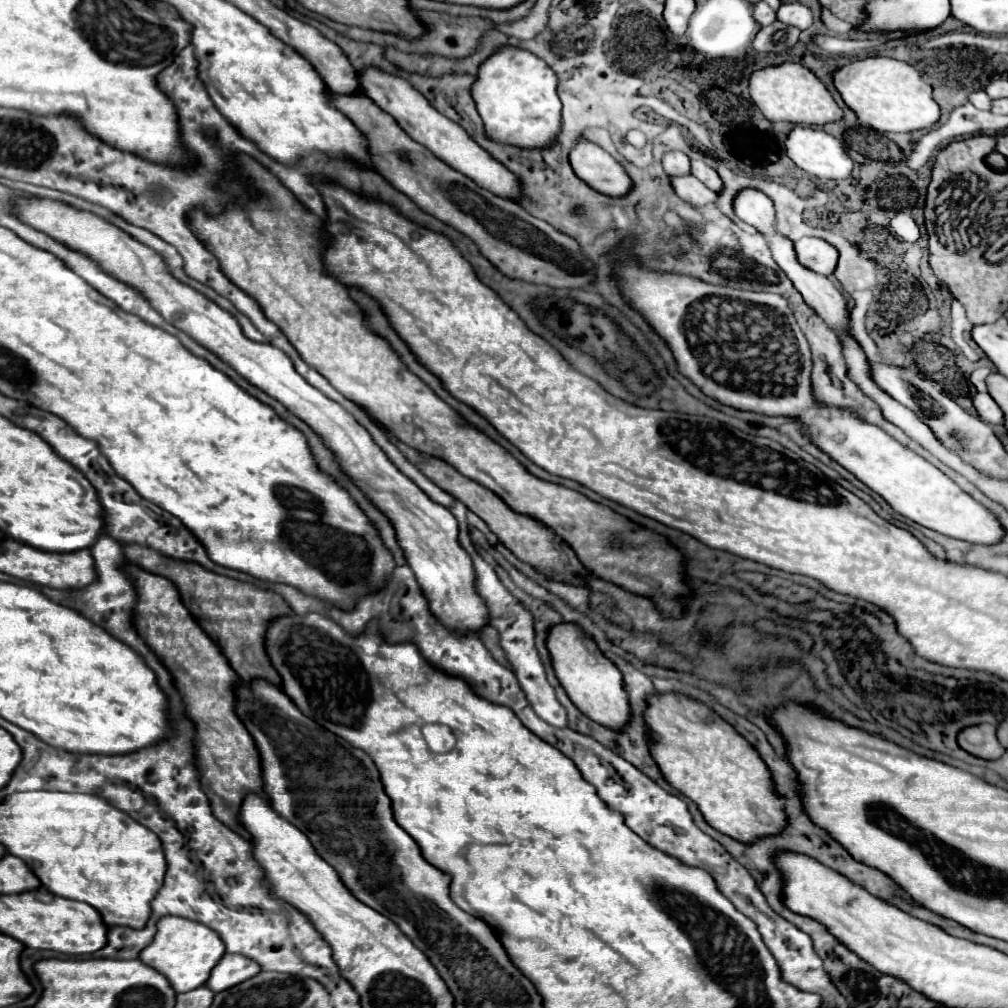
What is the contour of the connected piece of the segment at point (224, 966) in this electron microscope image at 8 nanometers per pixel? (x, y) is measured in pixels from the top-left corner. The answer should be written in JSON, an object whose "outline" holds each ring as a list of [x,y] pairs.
{"outline":[[[226,953],[218,965],[212,969],[206,987],[214,993],[230,989],[250,977],[254,977],[260,971],[260,965],[244,955],[236,955],[236,953]]]}

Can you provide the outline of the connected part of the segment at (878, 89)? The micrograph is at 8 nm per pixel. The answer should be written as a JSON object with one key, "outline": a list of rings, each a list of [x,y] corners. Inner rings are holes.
{"outline":[[[890,57],[858,59],[834,73],[834,85],[840,91],[844,103],[856,113],[858,121],[880,133],[932,129],[940,121],[940,105],[934,101],[932,87],[924,83],[920,73],[904,61]]]}

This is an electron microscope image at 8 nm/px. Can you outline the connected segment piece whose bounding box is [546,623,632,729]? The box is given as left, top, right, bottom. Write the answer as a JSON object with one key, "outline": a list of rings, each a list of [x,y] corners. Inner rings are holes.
{"outline":[[[556,625],[548,635],[548,651],[560,685],[566,689],[570,701],[592,721],[606,725],[608,729],[620,729],[630,721],[630,699],[624,689],[624,679],[618,667],[602,655],[596,643],[578,625]]]}

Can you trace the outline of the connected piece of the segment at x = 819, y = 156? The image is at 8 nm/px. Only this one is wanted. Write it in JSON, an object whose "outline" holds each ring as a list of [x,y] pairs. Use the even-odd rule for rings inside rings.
{"outline":[[[794,127],[788,133],[786,139],[786,149],[788,149],[788,157],[808,175],[812,177],[820,177],[820,179],[848,179],[852,175],[854,163],[848,157],[848,153],[844,151],[844,143],[838,141],[836,137],[832,137],[830,133],[822,131],[822,129],[812,129],[812,127]]]}

